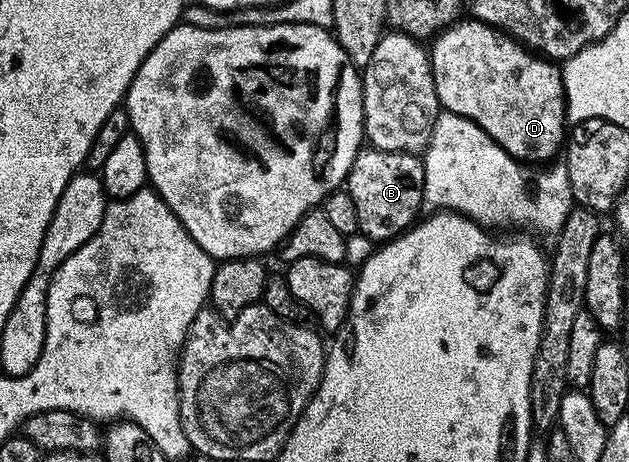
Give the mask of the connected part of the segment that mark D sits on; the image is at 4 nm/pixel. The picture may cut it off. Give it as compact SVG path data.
M476 18L465 19L442 29L432 39L429 48L438 105L444 111L474 120L494 142L503 146L503 150L517 160L533 166L552 161L556 157L553 155L562 151L567 136L567 109L561 68L554 61L533 53L501 29Z

